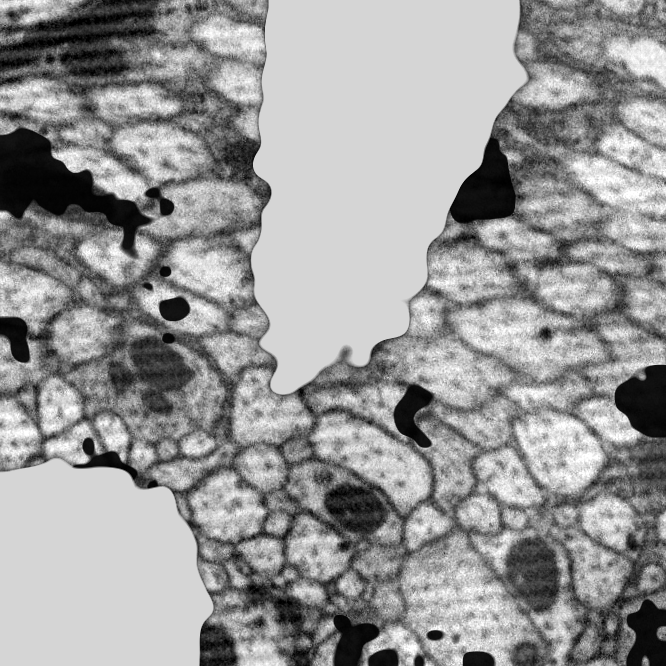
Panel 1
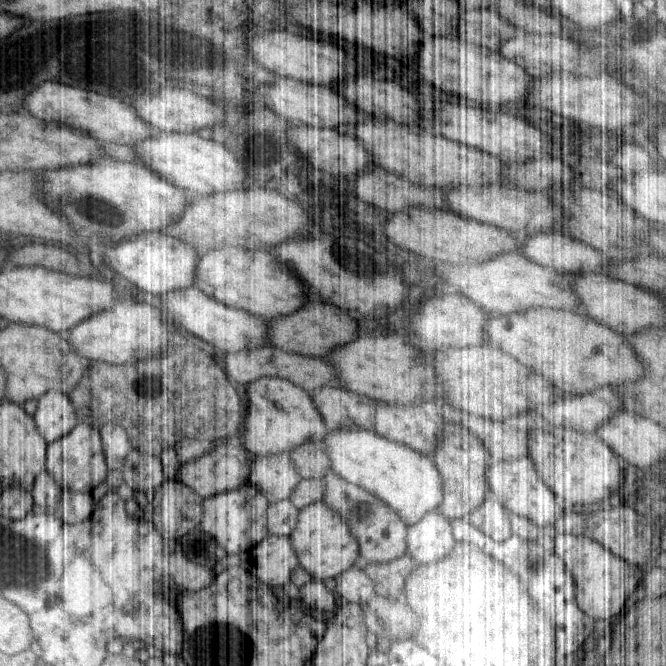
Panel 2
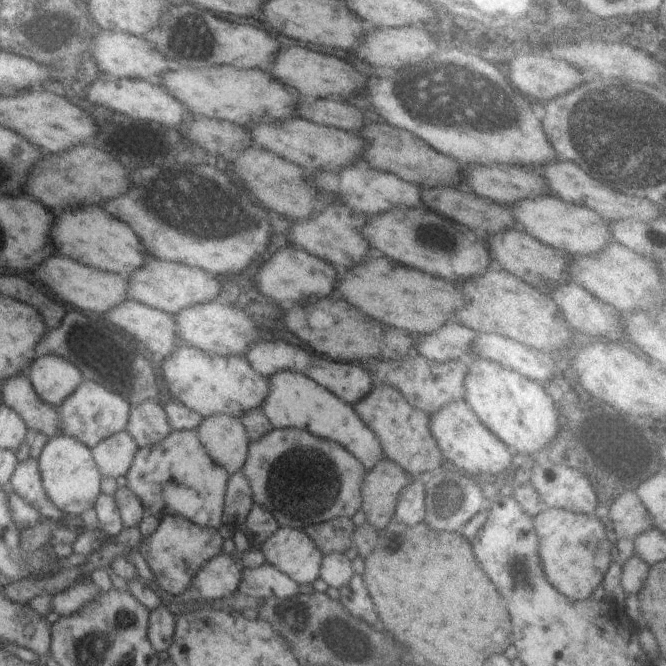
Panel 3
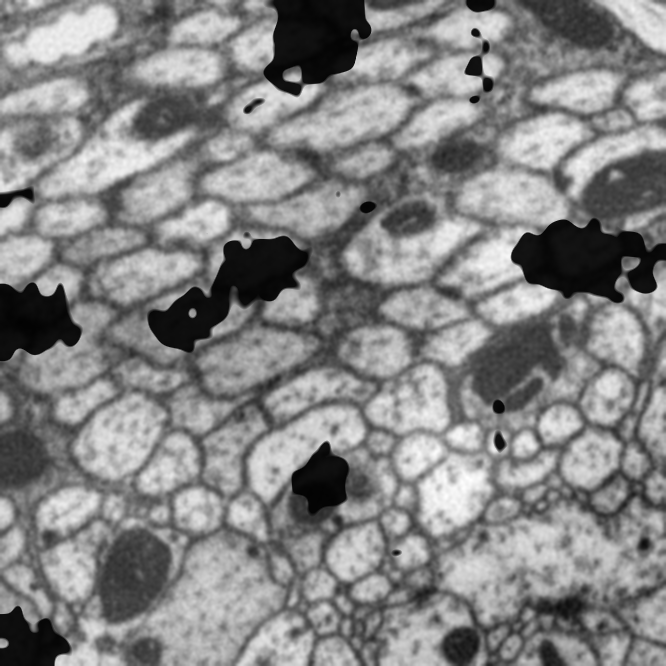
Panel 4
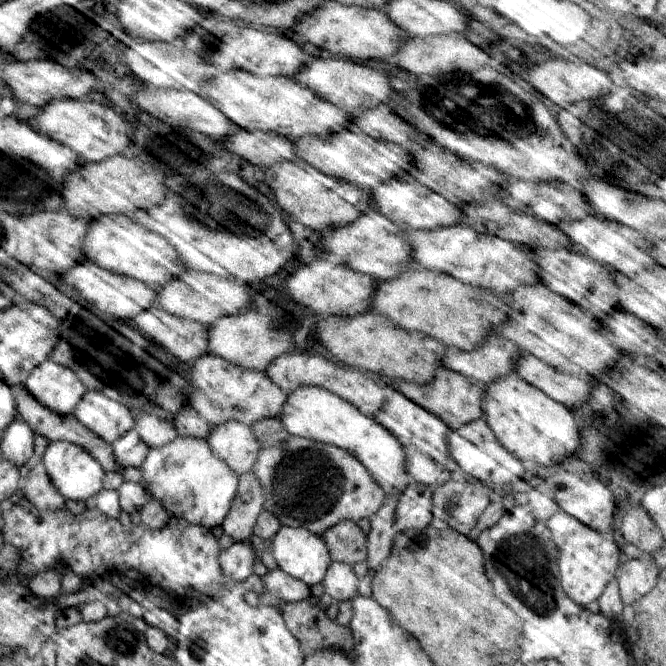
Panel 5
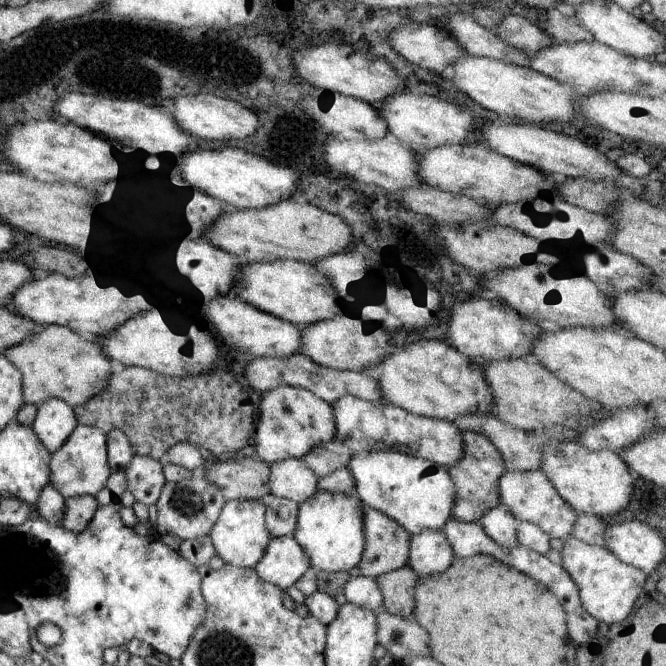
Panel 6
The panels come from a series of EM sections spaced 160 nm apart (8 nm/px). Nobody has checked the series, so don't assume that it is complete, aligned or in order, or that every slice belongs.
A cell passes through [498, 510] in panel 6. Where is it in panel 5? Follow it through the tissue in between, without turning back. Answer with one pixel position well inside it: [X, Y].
[456, 506]

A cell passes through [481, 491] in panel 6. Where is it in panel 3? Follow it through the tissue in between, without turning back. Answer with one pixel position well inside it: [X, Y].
[405, 434]

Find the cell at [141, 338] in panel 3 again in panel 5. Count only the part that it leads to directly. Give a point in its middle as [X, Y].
[189, 340]

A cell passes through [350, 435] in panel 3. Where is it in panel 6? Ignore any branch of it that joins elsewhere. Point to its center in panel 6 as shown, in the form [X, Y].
[420, 495]

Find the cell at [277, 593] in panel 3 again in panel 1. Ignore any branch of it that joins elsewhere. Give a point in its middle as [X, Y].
[309, 594]

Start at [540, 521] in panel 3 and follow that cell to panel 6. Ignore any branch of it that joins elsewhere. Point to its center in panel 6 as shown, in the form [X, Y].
[608, 588]

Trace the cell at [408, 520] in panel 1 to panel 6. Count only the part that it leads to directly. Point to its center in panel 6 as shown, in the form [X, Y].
[430, 555]

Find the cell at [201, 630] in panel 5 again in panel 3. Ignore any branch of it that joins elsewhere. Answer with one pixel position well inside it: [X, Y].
[215, 646]

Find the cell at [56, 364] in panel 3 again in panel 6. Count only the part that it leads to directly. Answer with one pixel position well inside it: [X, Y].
[55, 421]

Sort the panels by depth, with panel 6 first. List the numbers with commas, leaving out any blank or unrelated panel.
6, 2, 1, 4, 5, 3

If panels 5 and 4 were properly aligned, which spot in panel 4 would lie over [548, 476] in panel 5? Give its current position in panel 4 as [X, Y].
[117, 476]

